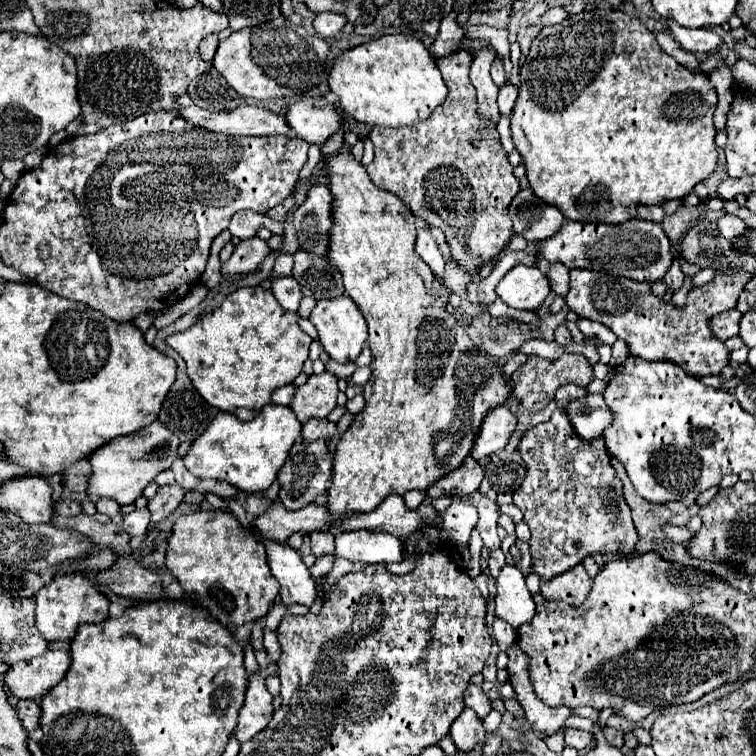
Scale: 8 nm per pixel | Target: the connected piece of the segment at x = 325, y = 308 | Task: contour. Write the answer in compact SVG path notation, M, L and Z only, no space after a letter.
M340 296L334 300L318 300L316 308L310 314L310 322L316 326L320 342L332 360L336 360L340 364L356 362L356 358L360 356L360 352L366 344L368 332L366 332L364 316L358 312L358 306L348 296Z

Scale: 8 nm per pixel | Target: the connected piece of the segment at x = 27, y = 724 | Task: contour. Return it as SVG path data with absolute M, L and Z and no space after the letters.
M20 700L16 706L16 714L28 732L34 732L40 726L40 712L42 710L36 700Z

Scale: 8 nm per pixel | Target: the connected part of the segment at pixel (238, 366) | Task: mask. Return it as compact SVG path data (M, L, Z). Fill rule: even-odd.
M246 286L230 292L214 312L188 330L168 336L166 342L184 358L188 378L208 404L252 420L276 388L292 384L302 372L312 338L300 330L298 314L284 310L272 290Z

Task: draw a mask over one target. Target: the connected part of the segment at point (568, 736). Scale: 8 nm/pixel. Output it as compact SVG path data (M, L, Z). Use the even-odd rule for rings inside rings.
M566 730L566 734L564 734L564 740L566 740L566 744L568 746L574 746L576 750L582 750L582 748L586 748L590 742L592 742L592 732L584 732L584 730Z

